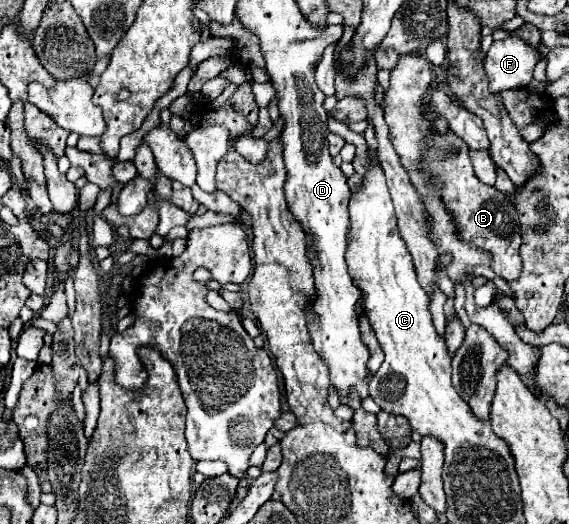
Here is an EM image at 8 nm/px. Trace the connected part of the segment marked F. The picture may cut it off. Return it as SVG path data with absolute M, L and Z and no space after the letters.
M520 36L496 40L484 60L484 70L490 76L490 88L494 92L502 92L528 86L532 82L534 66L540 58L540 50Z

